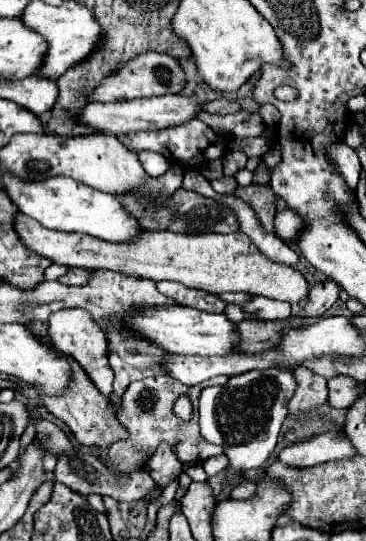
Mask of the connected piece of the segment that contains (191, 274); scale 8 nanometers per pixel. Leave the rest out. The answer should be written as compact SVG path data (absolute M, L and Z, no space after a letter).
M22 213L16 217L16 233L32 251L68 267L110 269L150 281L178 281L186 287L204 289L208 293L240 291L286 303L298 303L308 297L308 283L304 275L290 265L268 259L244 233L182 235L174 231L144 231L136 243L104 243L90 235L46 229Z

